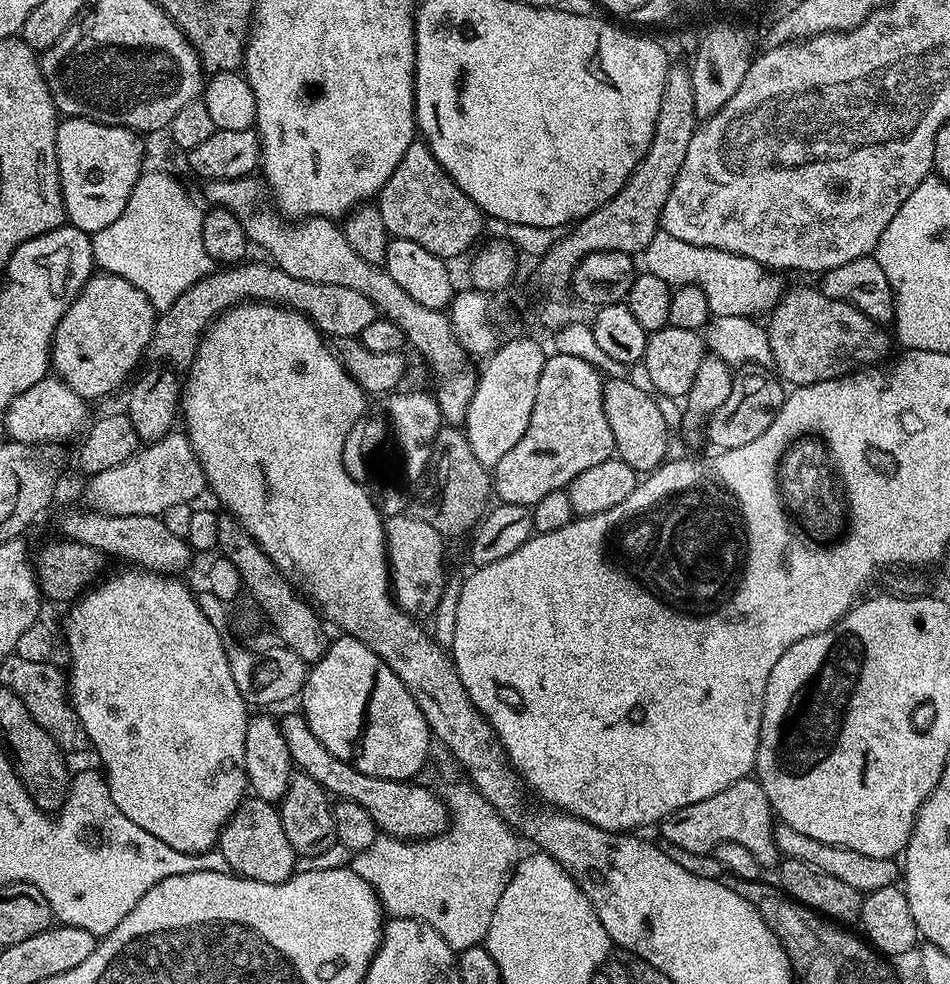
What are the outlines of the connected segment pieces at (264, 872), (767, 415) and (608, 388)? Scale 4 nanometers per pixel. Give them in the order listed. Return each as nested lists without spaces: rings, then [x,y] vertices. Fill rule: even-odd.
[[[249,795],[240,803],[240,808],[228,819],[228,825],[220,832],[218,851],[226,862],[230,862],[232,872],[245,876],[248,880],[281,884],[292,879],[297,871],[298,857],[282,830],[282,818],[277,805]]]
[[[741,367],[732,381],[730,398],[726,398],[726,402],[722,402],[722,406],[718,406],[716,413],[706,421],[709,442],[716,450],[737,448],[746,446],[746,442],[754,442],[754,438],[758,438],[758,434],[762,434],[762,430],[774,422],[777,410],[784,405],[785,395],[785,385],[769,369]]]
[[[628,378],[605,379],[606,422],[610,422],[610,430],[614,430],[615,455],[618,459],[626,462],[626,466],[630,466],[638,474],[647,474],[669,459],[668,420],[660,409],[661,401],[647,387],[639,388],[630,381]]]

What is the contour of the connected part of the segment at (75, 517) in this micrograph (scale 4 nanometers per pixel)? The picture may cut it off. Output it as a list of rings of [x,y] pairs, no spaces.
[[[83,510],[84,512],[64,512],[60,516],[61,537],[82,542],[86,546],[96,548],[105,557],[118,556],[129,565],[150,572],[165,574],[184,574],[188,563],[194,559],[194,553],[187,539],[170,534],[166,530],[163,519],[159,516],[143,516],[142,514],[126,514],[125,516],[108,516],[104,512]]]

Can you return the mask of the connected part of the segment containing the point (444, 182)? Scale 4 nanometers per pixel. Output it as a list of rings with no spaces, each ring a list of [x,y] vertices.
[[[413,142],[390,174],[378,197],[378,207],[389,237],[418,242],[439,260],[452,262],[480,236],[486,217],[480,207],[442,170],[427,143]]]

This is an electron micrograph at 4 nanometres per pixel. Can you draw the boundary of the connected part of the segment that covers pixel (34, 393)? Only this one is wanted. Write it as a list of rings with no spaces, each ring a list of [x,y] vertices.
[[[49,374],[43,380],[34,382],[30,390],[22,390],[22,394],[18,394],[14,402],[10,402],[10,406],[3,409],[7,439],[17,440],[19,444],[42,446],[47,442],[56,442],[52,440],[68,440],[76,435],[79,437],[90,420],[88,408],[86,401],[74,394],[70,386],[66,386],[63,380],[55,375]]]

